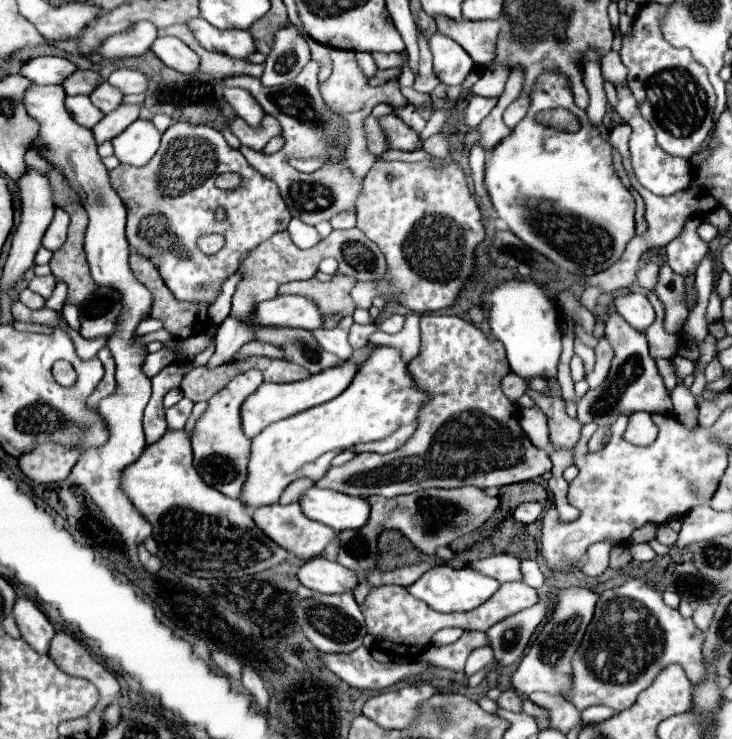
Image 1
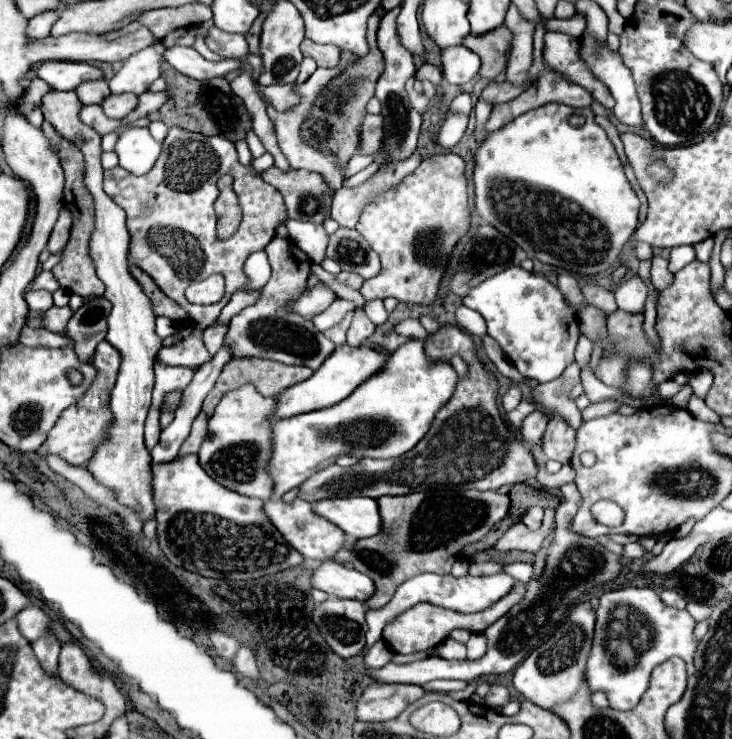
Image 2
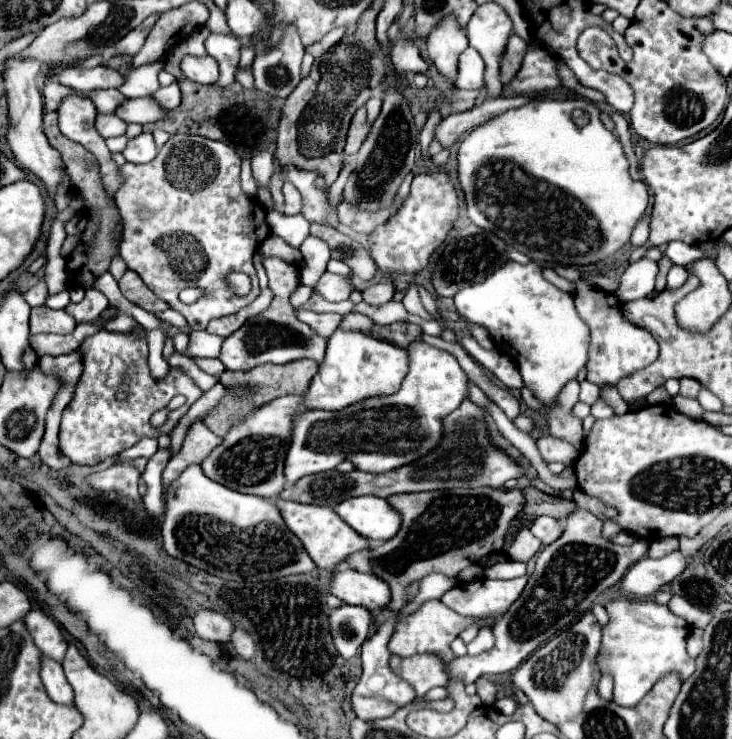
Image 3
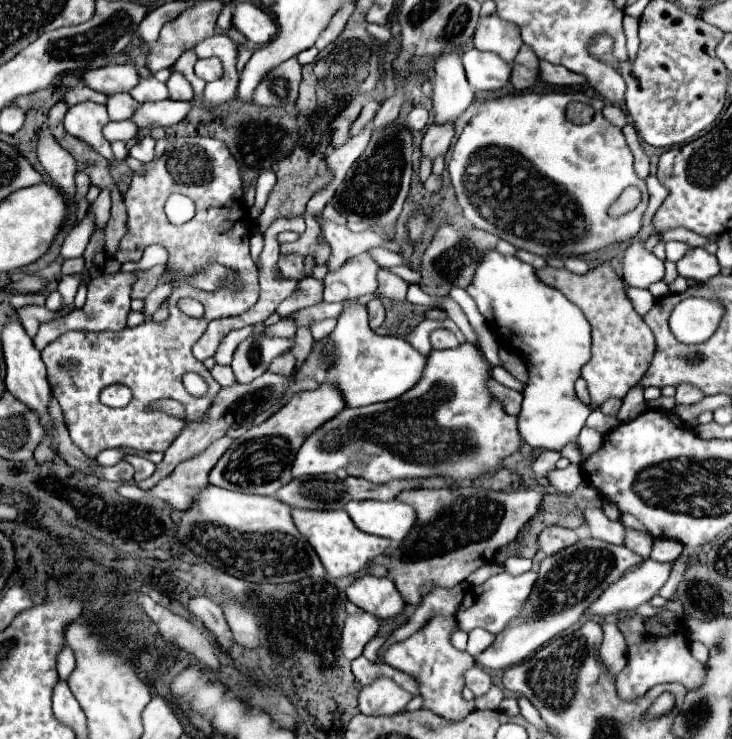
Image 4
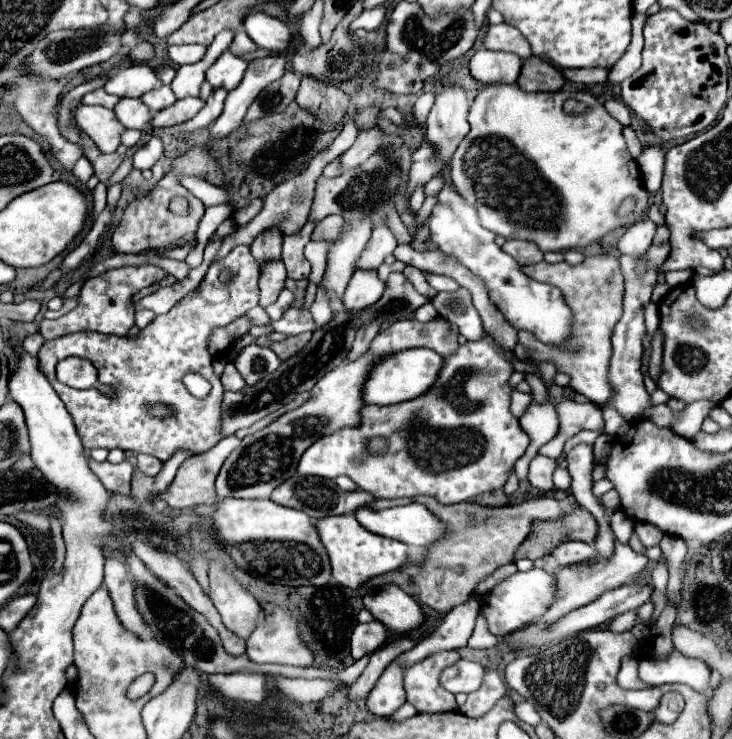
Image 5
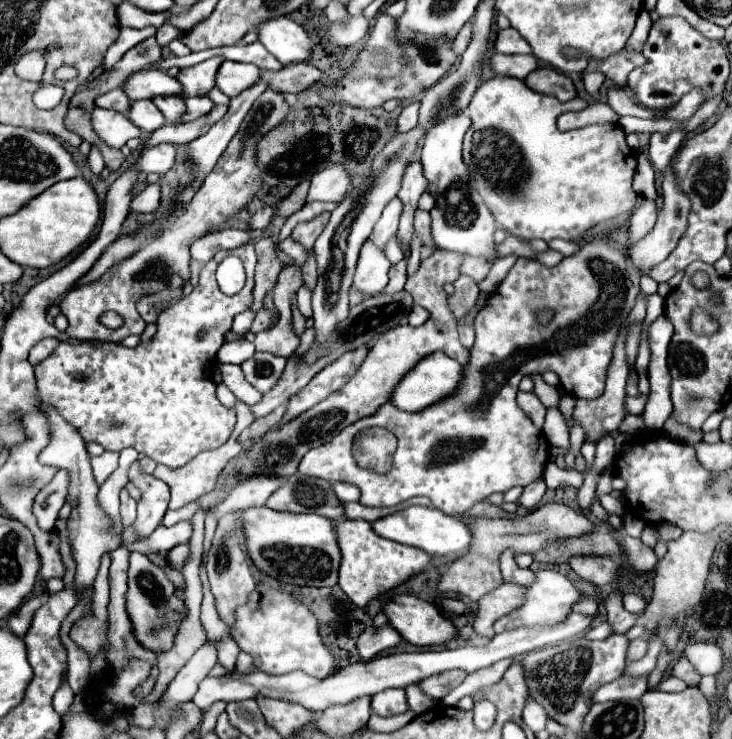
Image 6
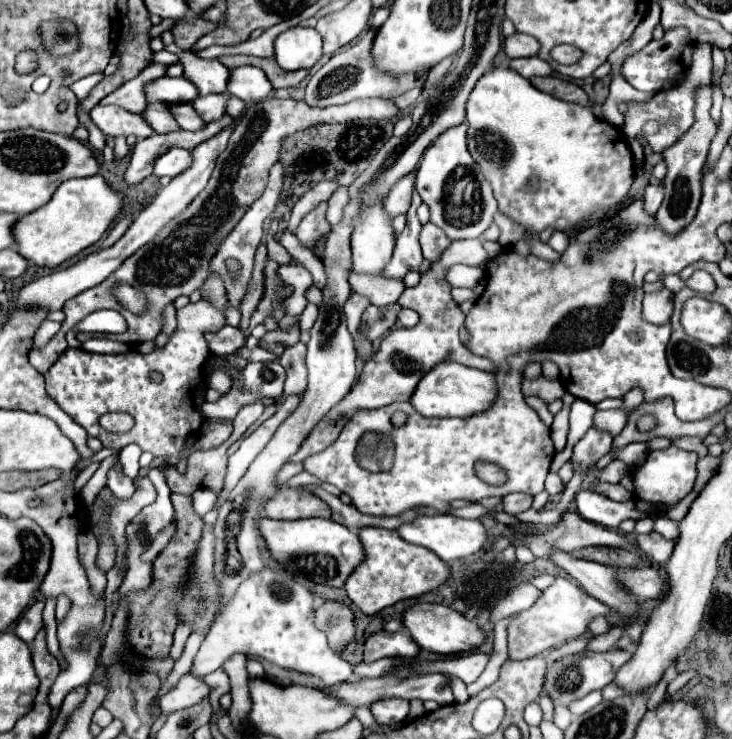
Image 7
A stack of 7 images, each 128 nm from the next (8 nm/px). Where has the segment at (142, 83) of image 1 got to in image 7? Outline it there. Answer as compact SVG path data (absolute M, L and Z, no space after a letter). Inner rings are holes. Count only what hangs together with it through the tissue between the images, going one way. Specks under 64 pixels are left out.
M170 104L168 106L176 122L180 124L182 130L200 130L204 128L204 120L194 112L192 104Z

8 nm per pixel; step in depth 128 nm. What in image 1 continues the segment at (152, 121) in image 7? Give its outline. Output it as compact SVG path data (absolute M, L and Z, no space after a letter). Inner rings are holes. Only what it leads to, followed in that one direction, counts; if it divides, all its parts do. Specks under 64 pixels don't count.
M76 70L72 72L72 76L68 76L68 80L64 80L62 86L68 96L74 96L74 94L90 94L100 82L102 78L98 76L98 72Z

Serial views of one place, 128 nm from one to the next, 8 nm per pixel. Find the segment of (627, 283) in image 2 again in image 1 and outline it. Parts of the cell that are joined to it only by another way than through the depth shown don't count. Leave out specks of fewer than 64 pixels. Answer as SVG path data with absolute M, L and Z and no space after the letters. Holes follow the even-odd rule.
M620 294L614 300L616 312L638 332L646 332L646 328L656 320L654 308L644 294Z

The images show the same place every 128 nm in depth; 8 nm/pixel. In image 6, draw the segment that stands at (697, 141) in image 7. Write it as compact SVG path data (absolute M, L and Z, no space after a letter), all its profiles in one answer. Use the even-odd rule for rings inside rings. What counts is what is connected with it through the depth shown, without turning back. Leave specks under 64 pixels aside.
M668 168L666 174L664 174L664 182L662 182L662 190L664 190L664 206L662 206L662 212L658 214L658 222L654 226L654 230L642 238L632 250L630 250L630 260L632 264L636 266L636 270L640 270L642 274L646 274L646 270L652 270L656 264L664 262L664 258L668 258L668 254L676 248L680 236L684 234L686 230L686 218L688 218L688 212L690 212L690 200L686 198L686 194L682 190L676 188L676 182L674 182L674 174L672 170Z

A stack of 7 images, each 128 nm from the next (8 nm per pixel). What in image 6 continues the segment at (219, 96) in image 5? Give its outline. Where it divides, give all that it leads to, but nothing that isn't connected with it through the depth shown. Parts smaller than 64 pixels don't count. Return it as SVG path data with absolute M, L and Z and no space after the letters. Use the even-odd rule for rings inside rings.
M216 104L212 108L212 112L208 112L208 116L202 116L200 120L192 120L186 124L164 124L164 128L158 128L156 132L152 132L152 136L146 140L144 146L156 146L160 142L170 142L170 144L186 144L196 140L198 136L206 134L210 130L210 126L214 122L218 122L222 116L226 114L226 106Z

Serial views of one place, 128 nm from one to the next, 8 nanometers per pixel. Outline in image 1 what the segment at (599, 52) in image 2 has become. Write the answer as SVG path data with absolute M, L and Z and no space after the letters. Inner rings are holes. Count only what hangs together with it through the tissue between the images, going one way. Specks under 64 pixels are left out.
M618 88L618 106L616 106L616 112L622 116L624 122L628 122L632 126L632 136L630 136L630 160L632 160L632 168L634 168L634 174L638 178L638 182L648 188L650 192L658 194L658 196L668 196L668 194L676 194L676 192L682 192L688 188L690 180L692 180L692 166L688 160L684 158L674 158L670 154L666 154L658 142L656 142L656 136L654 136L654 130L652 126L640 116L640 110L638 110L638 104L634 100L634 96L630 94L628 88Z

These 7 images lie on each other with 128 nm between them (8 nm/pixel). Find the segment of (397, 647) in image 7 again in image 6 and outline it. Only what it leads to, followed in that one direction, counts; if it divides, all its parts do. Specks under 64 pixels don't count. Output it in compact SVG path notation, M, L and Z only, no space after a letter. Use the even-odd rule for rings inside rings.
M368 626L366 630L360 632L358 640L356 640L356 648L358 654L362 656L362 660L372 660L378 652L392 648L396 644L402 642L402 636L392 628L392 626Z

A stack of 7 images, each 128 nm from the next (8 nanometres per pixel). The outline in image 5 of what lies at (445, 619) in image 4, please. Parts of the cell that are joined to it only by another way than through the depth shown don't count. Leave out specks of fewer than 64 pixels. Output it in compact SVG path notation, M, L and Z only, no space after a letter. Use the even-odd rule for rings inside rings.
M456 650L436 652L404 670L404 688L408 702L418 712L454 712L456 700L452 692L440 688L440 672L448 664L456 664L462 656Z

